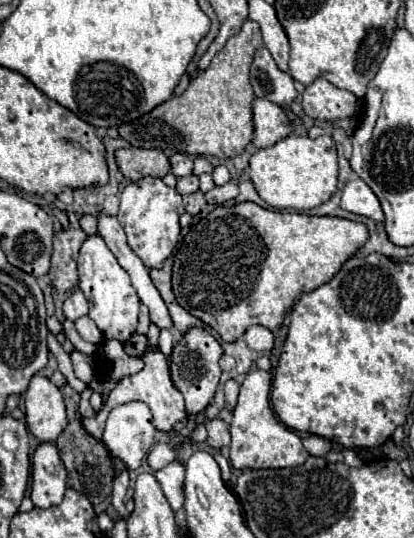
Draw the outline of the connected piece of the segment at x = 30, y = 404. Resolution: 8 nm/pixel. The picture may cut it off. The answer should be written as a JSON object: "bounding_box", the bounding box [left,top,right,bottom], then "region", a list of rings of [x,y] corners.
{"bounding_box":[24,375,66,443],"region":[[[34,375],[24,393],[26,423],[30,433],[42,443],[56,443],[66,427],[66,407],[58,387],[42,375]]]}

